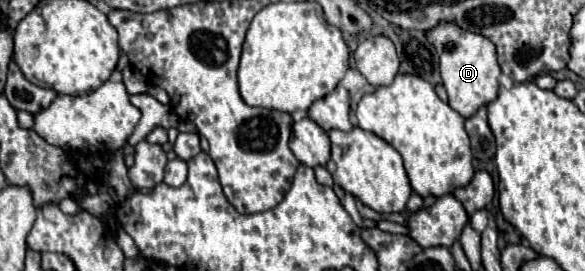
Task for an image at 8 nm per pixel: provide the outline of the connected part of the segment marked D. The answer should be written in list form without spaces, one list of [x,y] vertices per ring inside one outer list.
[[[441,22],[427,30],[425,36],[441,58],[441,78],[453,110],[457,110],[463,118],[469,118],[481,106],[487,106],[491,100],[495,100],[501,68],[497,64],[497,48],[487,36],[463,30],[455,22]]]

